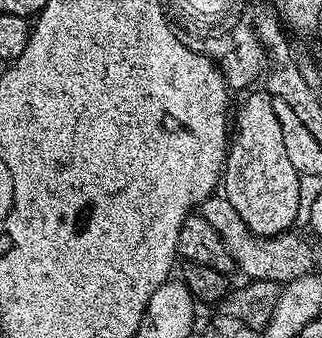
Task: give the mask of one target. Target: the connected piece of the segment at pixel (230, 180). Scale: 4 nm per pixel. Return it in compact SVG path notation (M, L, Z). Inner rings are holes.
M265 89L255 90L248 90L242 96L243 104L233 115L234 126L236 123L239 128L235 131L235 140L232 143L230 140L225 151L221 194L233 209L237 209L241 221L254 235L281 235L290 232L295 218L301 215L298 205L300 176L287 156L270 93Z

